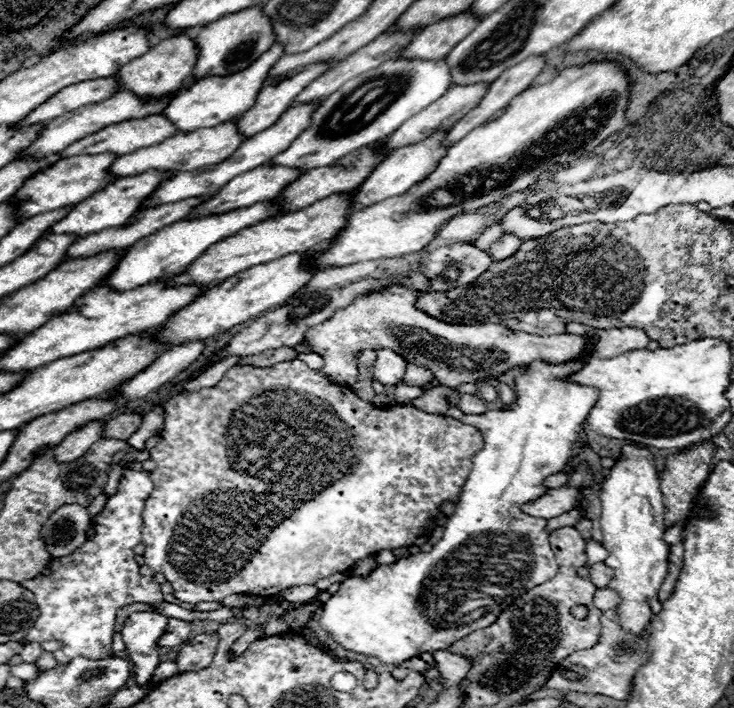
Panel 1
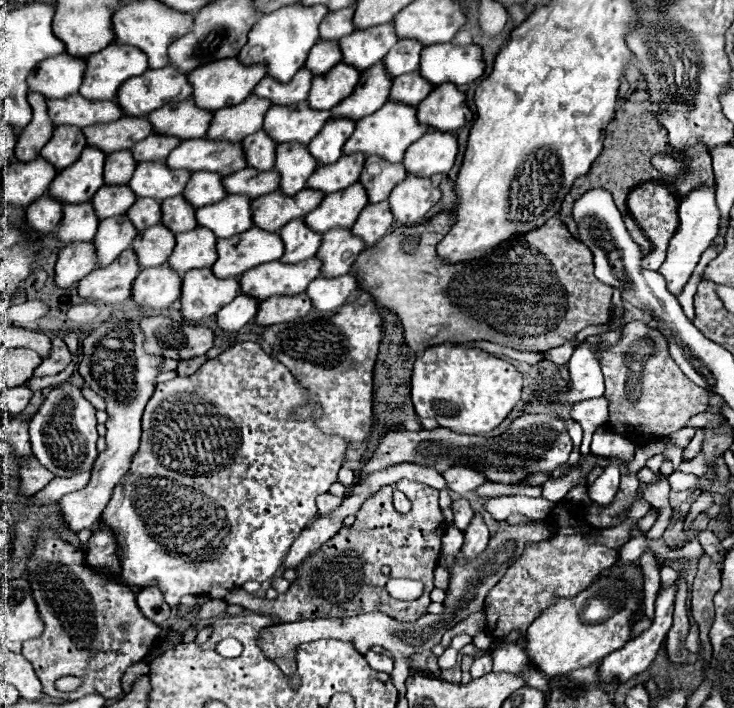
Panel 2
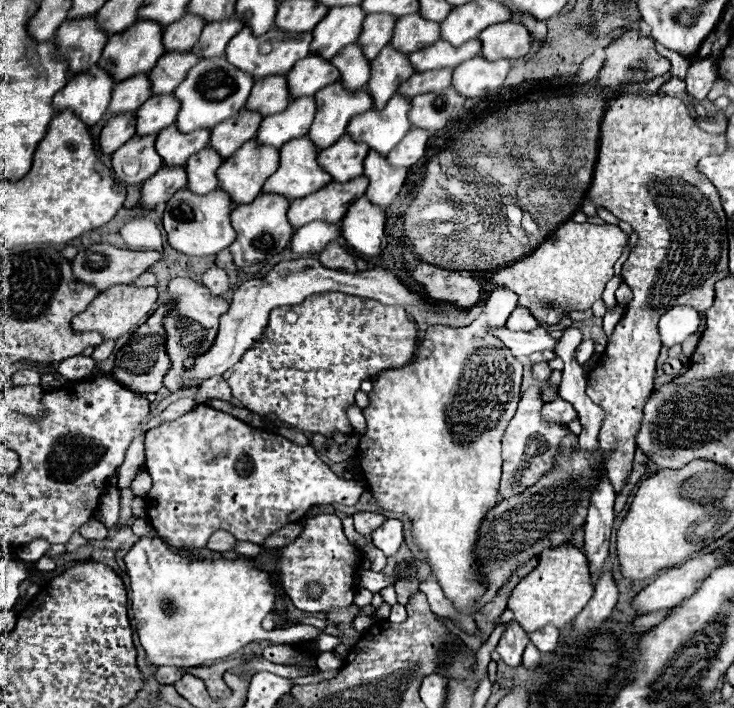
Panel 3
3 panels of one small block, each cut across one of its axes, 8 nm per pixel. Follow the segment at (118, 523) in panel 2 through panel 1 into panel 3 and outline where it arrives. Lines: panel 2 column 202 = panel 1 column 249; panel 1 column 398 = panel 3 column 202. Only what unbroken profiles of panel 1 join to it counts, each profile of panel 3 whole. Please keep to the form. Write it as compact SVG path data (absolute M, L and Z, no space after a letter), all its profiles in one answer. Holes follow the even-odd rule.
M198 404L194 410L186 412L184 416L180 416L178 420L172 420L172 422L164 422L152 430L146 432L146 440L144 440L144 446L146 446L146 472L152 476L154 484L150 488L150 492L146 494L146 514L148 514L148 520L150 524L154 526L154 530L158 532L158 536L168 542L170 546L174 548L180 548L180 546L188 546L188 548L204 548L208 538L216 532L216 530L226 530L230 534L234 534L236 540L248 540L248 542L254 542L254 544L262 544L272 532L284 528L286 524L290 522L298 522L312 506L354 506L362 492L364 492L364 486L356 480L344 480L340 476L336 476L318 456L316 456L316 450L312 446L298 446L282 436L276 436L276 434L268 434L268 432L262 432L258 428L252 428L244 422L240 422L238 418L226 414L226 412L220 412L220 410L214 410L214 408L208 408L208 406L202 406Z

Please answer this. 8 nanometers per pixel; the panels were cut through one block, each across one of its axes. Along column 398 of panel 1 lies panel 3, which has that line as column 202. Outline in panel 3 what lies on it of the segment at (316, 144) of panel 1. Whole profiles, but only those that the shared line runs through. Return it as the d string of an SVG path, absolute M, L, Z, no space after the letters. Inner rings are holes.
M224 56L204 58L200 60L184 78L184 82L174 90L176 98L182 102L182 108L176 118L176 126L184 132L192 132L198 128L214 128L218 122L228 120L240 108L244 108L246 98L252 90L254 78L236 70Z

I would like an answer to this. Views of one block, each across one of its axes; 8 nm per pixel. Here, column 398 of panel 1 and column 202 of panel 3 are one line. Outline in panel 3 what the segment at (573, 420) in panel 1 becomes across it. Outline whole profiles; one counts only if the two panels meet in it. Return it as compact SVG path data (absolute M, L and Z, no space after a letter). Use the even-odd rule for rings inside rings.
M154 536L140 538L128 550L124 562L132 588L134 622L138 628L140 644L146 650L148 662L152 666L202 666L206 662L230 656L254 640L274 640L274 632L266 632L260 624L264 616L274 608L276 586L272 584L268 570L256 566L254 560L192 560L176 554L166 542Z

